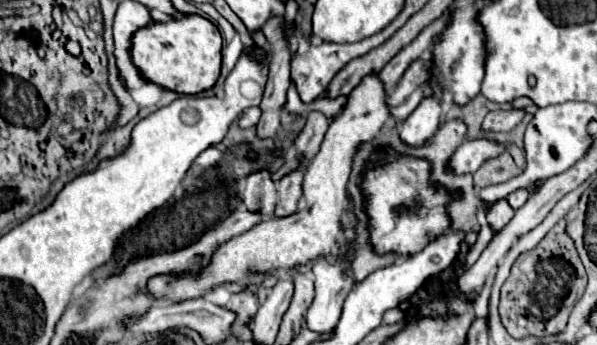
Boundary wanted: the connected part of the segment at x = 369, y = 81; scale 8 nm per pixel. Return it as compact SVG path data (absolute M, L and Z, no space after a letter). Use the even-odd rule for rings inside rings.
M378 72L366 74L360 84L348 94L346 106L330 122L330 128L322 140L320 152L308 164L304 174L304 196L308 210L288 216L288 218L270 218L254 226L252 230L232 238L220 250L216 250L212 264L200 276L156 276L148 282L148 292L154 298L186 300L200 298L206 292L218 288L224 282L244 282L248 284L254 274L268 276L282 270L282 264L308 264L322 258L332 258L338 250L338 238L342 236L342 220L346 218L346 182L352 166L352 158L362 142L372 140L386 120L390 120L388 92Z

